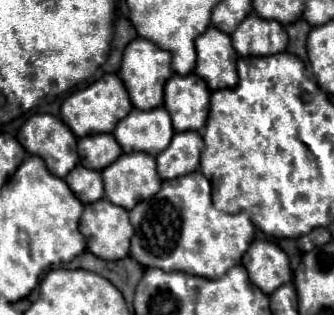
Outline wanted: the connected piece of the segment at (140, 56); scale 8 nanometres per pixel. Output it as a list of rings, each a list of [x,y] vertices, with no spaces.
[[[141,37],[133,39],[125,47],[119,77],[123,79],[123,83],[129,91],[129,97],[137,109],[155,109],[155,107],[163,105],[163,85],[171,75],[173,75],[171,53],[167,53],[165,49],[159,49],[155,43],[141,39]]]

